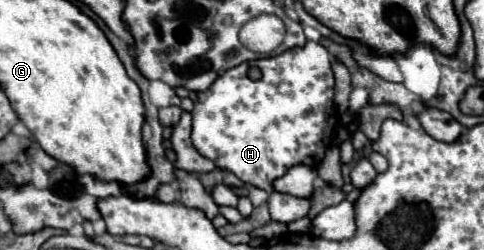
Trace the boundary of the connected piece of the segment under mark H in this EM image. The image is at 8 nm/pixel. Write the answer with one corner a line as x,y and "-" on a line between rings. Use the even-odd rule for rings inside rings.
307,42
303,48
291,48
291,50
285,50
283,54
279,56
273,56
273,58
263,58
263,60
253,60
253,62
243,62
231,70
227,70
225,74
221,74
205,92
199,92
197,96
197,102
195,102
195,108
193,108
193,134
191,134
191,140
193,140
193,146
209,160
215,162
217,168
223,168
223,170
229,170
233,172
237,178
241,178
243,182
247,184
253,184
265,192
271,192
273,190
273,180
281,178
291,166
295,164
305,164
305,166
317,166
321,162
321,158
325,156
325,150
331,142
331,136
333,132
337,130
339,126
339,112
337,108
333,108
333,70
331,70
331,56
329,52
319,44
319,42
-
249,70
255,70
257,76
251,80
249,78

